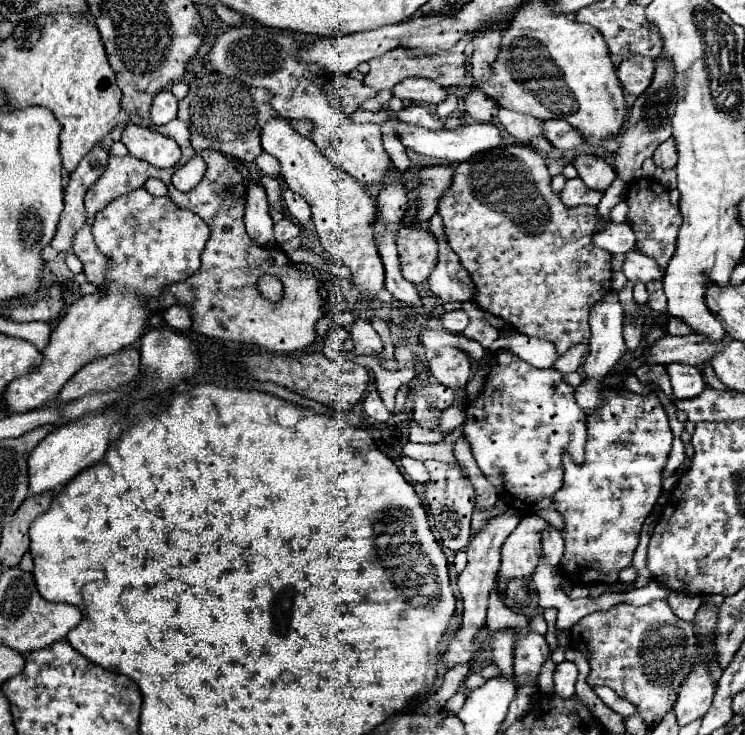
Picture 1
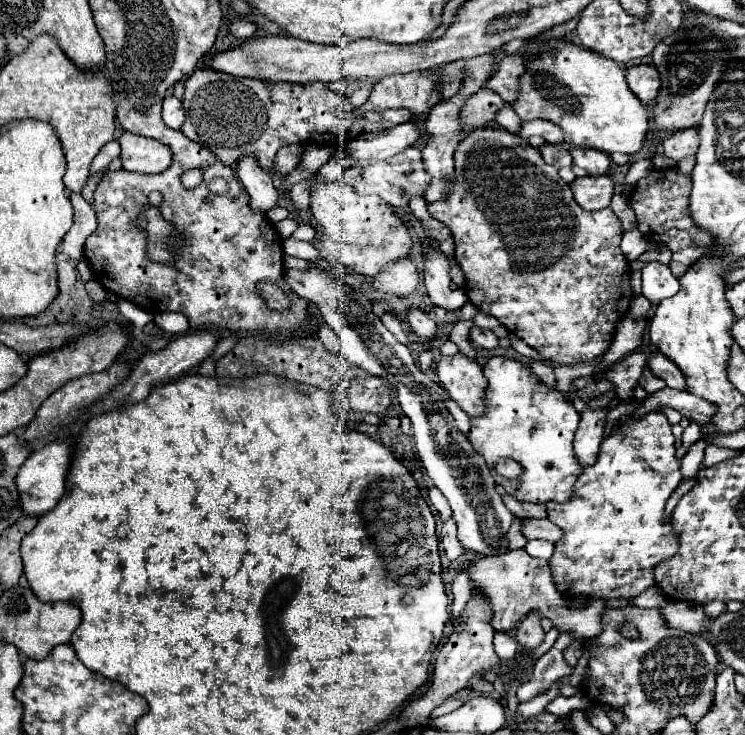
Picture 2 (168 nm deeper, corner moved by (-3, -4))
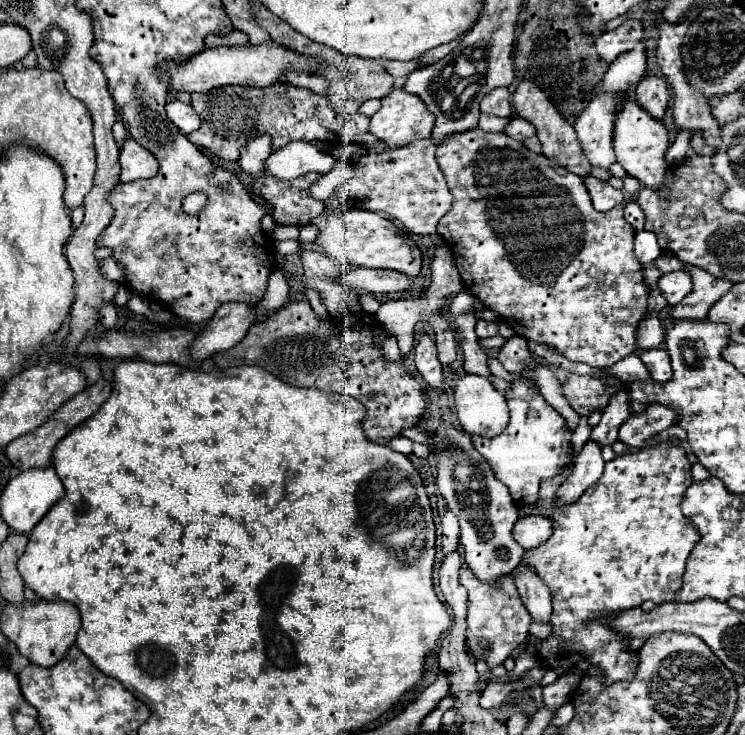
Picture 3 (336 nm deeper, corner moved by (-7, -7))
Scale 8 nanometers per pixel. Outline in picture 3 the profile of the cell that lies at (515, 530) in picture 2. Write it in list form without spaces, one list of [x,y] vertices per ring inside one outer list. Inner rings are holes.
[[[662,442],[654,448],[642,448],[636,454],[620,454],[612,462],[606,462],[602,478],[590,492],[582,494],[576,504],[554,512],[552,538],[524,552],[524,560],[536,568],[536,572],[552,590],[552,634],[542,640],[538,650],[538,664],[542,668],[554,670],[558,676],[562,676],[580,660],[588,660],[602,670],[606,678],[604,686],[610,686],[618,680],[632,680],[636,676],[638,656],[634,650],[630,650],[630,638],[610,626],[588,626],[588,622],[616,616],[622,610],[638,608],[646,600],[652,600],[654,604],[676,602],[676,592],[682,588],[686,558],[700,540],[698,530],[690,524],[680,508],[686,488],[692,484],[690,470],[692,464],[686,452],[670,442]]]

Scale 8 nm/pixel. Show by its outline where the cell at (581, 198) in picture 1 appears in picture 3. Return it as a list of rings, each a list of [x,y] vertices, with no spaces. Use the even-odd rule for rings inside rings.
[[[588,176],[588,178],[584,178],[584,184],[586,184],[586,188],[590,192],[590,198],[592,198],[592,204],[594,204],[594,208],[598,212],[608,212],[614,206],[618,206],[618,204],[624,202],[624,192],[612,188],[604,180]]]

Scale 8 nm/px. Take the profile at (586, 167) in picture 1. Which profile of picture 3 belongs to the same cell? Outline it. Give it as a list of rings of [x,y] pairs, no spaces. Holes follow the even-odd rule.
[[[646,36],[628,52],[624,52],[618,60],[614,60],[610,64],[610,68],[606,70],[602,82],[596,86],[594,96],[590,100],[590,106],[582,112],[582,116],[574,122],[578,140],[582,142],[584,154],[588,156],[592,166],[600,166],[600,168],[610,168],[610,164],[616,162],[614,156],[614,146],[612,146],[612,138],[614,138],[614,122],[616,122],[616,114],[622,108],[624,100],[628,100],[630,90],[636,88],[636,84],[646,76]]]

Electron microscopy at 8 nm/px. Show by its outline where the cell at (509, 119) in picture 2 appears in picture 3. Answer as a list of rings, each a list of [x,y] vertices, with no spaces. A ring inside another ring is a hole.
[[[480,114],[480,120],[478,120],[478,126],[484,132],[502,132],[506,124],[508,124],[508,120],[492,116],[492,114]]]

